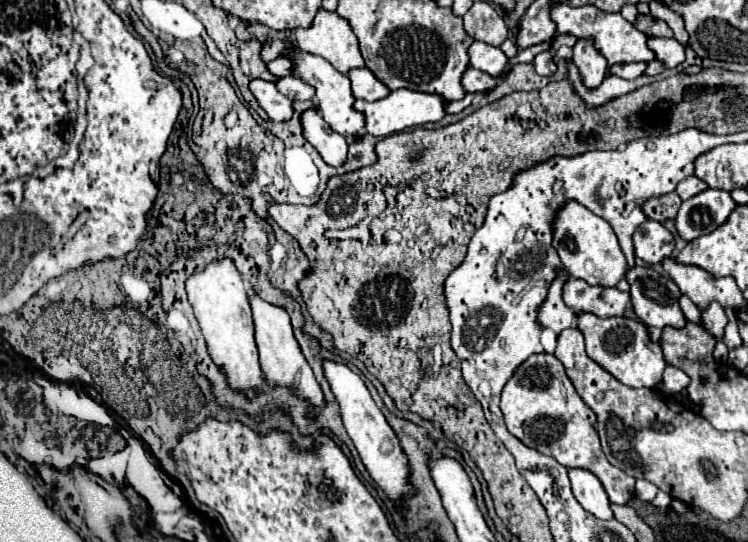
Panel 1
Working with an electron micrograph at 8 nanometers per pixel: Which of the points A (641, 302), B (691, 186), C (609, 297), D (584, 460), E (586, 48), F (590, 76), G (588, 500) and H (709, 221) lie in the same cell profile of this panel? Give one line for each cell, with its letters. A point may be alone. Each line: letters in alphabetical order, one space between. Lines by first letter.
A
B
C
D
E F
G
H

